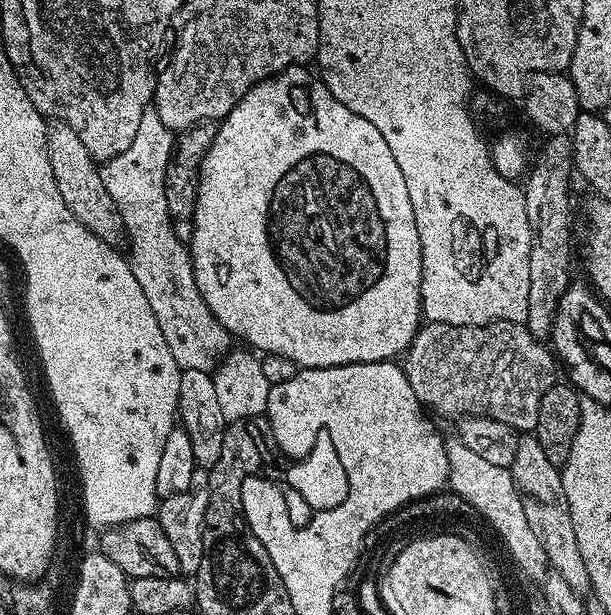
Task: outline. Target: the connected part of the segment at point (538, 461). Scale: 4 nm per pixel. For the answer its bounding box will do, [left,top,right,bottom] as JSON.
[513,434,590,592]

